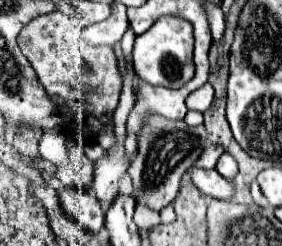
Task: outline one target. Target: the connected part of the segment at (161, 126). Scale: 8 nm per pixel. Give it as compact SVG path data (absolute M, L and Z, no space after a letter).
M152 117L140 135L138 155L128 169L134 185L132 197L136 199L136 203L142 203L152 211L162 211L166 205L170 205L178 195L182 175L198 159L198 147L200 151L204 149L206 137L208 133L204 125L188 127L184 121L168 121L162 117Z

